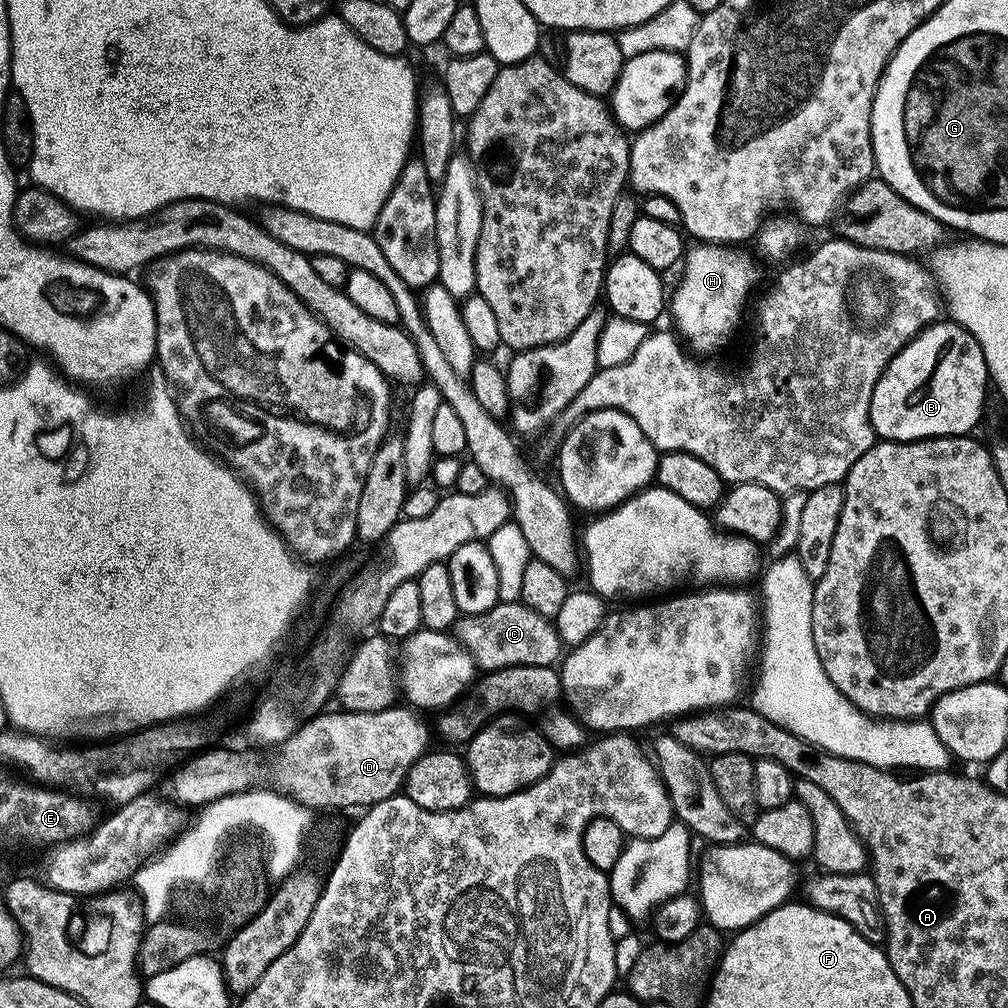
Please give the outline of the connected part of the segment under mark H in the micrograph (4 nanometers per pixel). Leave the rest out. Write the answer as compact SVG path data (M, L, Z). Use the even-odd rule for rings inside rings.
M700 244L687 253L682 268L684 281L676 297L673 300L671 297L670 316L676 319L675 331L693 353L712 352L722 347L744 316L744 303L760 280L760 268L756 265L755 255L747 256L740 251L744 250L736 246Z

